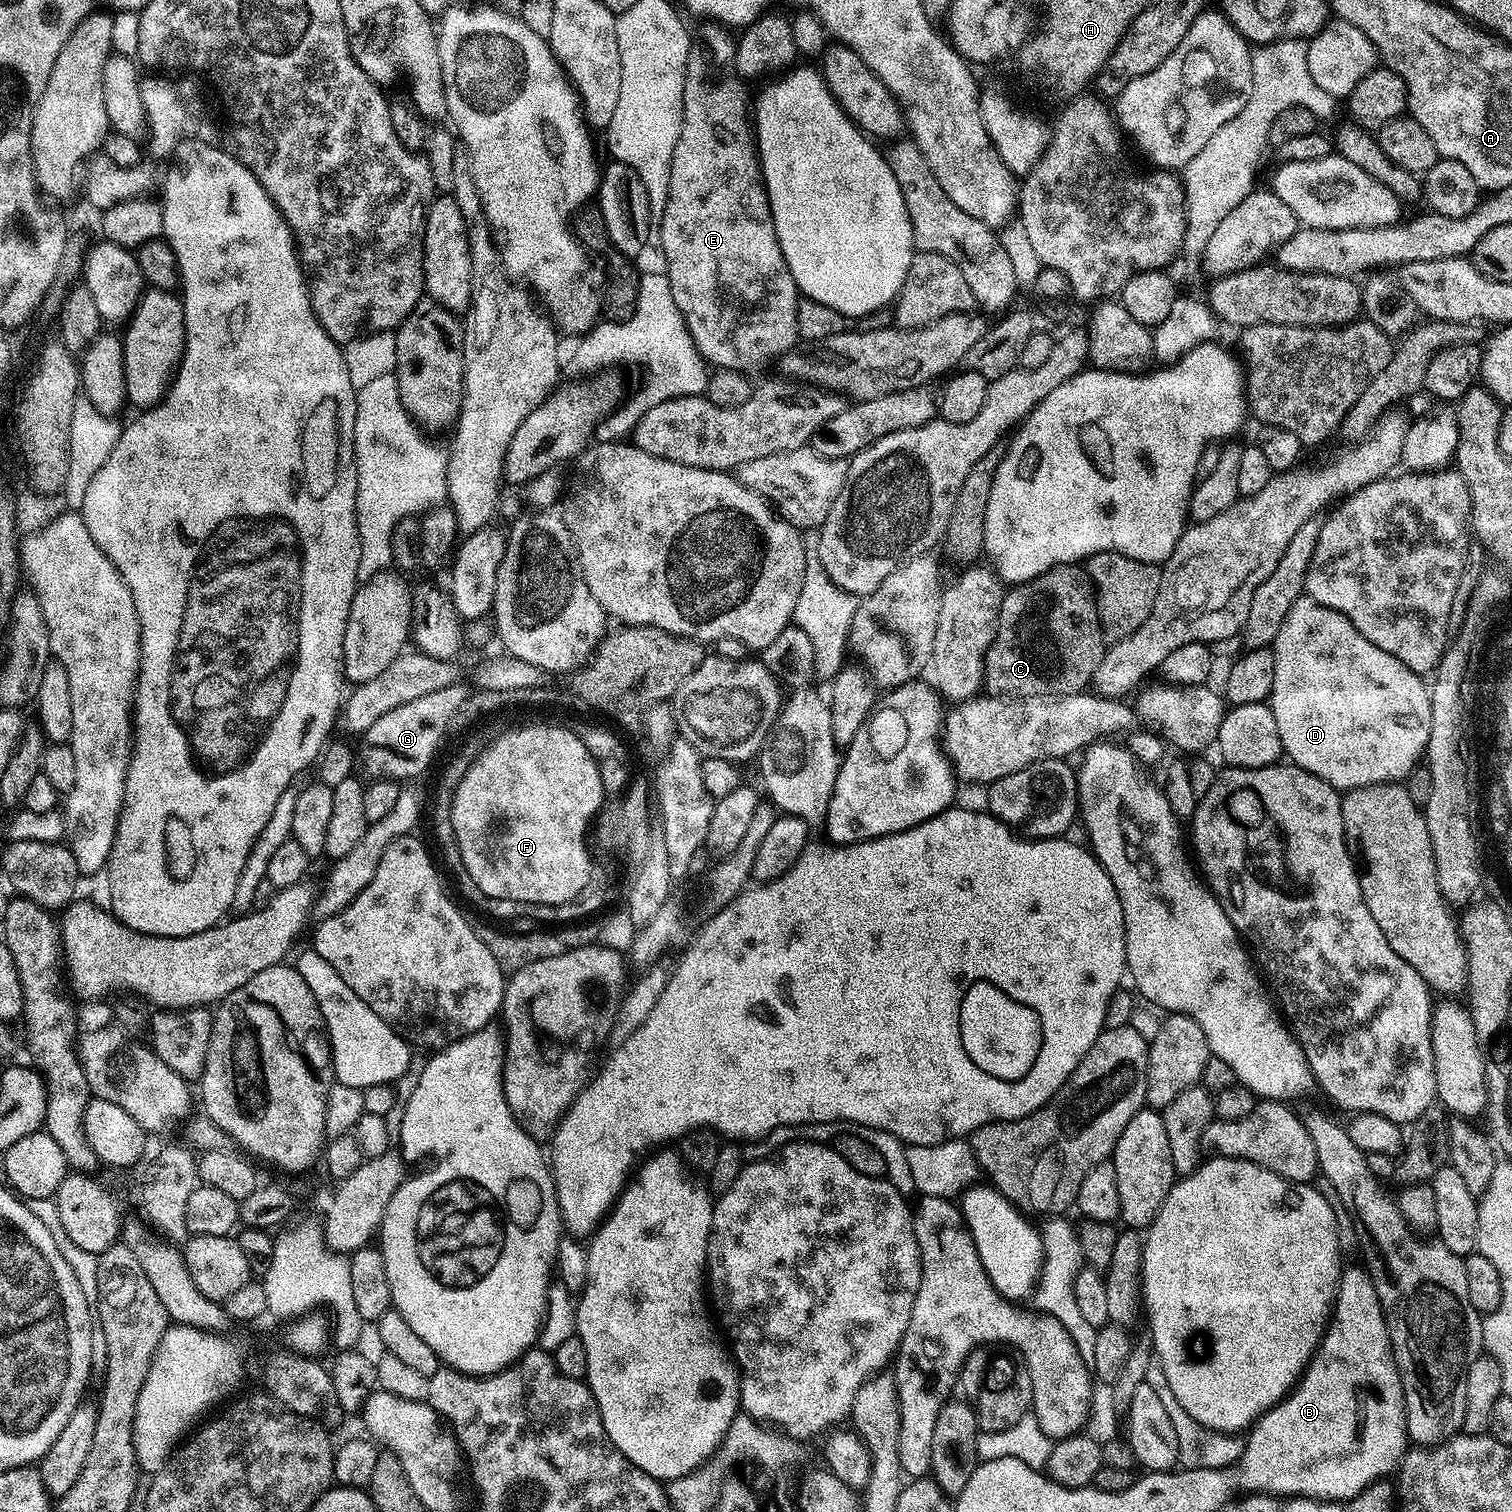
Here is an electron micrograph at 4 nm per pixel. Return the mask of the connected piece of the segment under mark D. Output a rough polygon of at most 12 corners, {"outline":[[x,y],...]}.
{"outline":[[1307,594],[1270,646],[1291,763],[1337,790],[1413,775],[1421,673]]}

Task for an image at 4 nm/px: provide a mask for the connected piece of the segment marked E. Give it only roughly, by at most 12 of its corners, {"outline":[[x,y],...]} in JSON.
{"outline":[[724,30],[693,43],[662,214],[705,364],[799,343]]}

